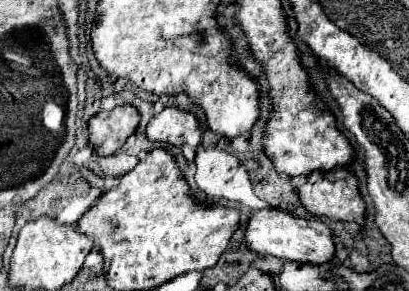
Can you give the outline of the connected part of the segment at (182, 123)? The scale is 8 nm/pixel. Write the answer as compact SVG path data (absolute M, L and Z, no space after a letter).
M170 106L148 122L146 136L152 142L162 142L170 148L180 150L184 160L192 162L196 146L202 140L202 130L194 114Z

